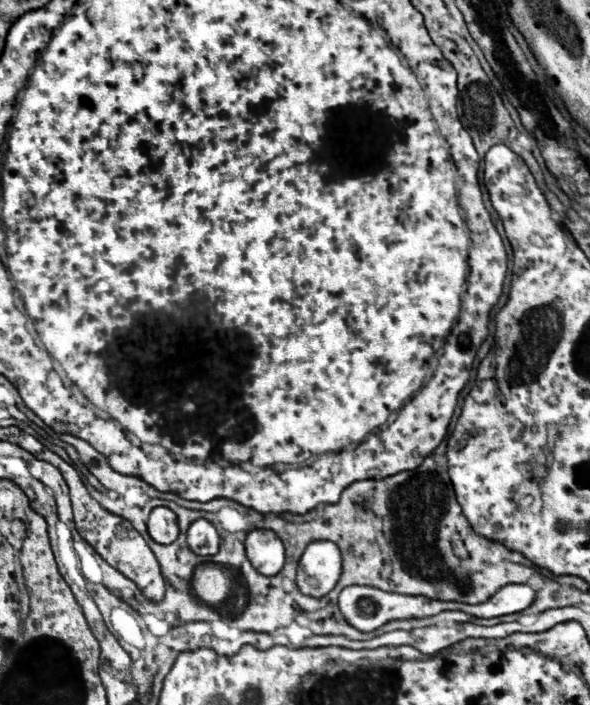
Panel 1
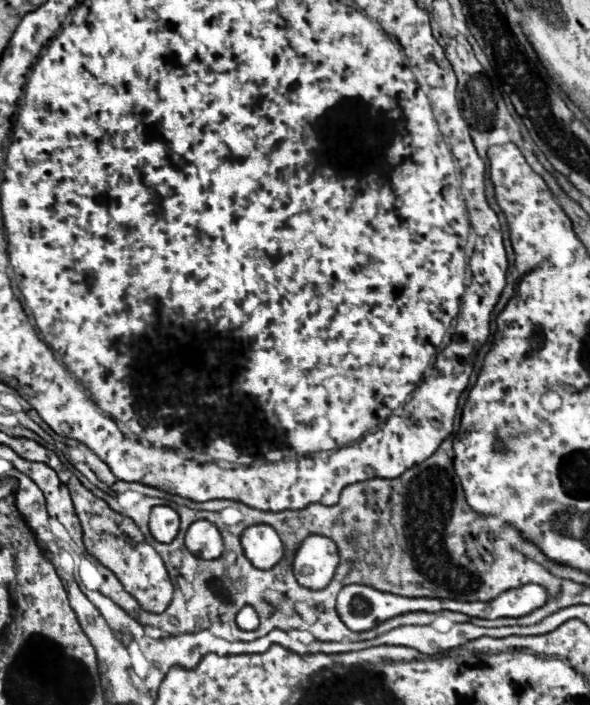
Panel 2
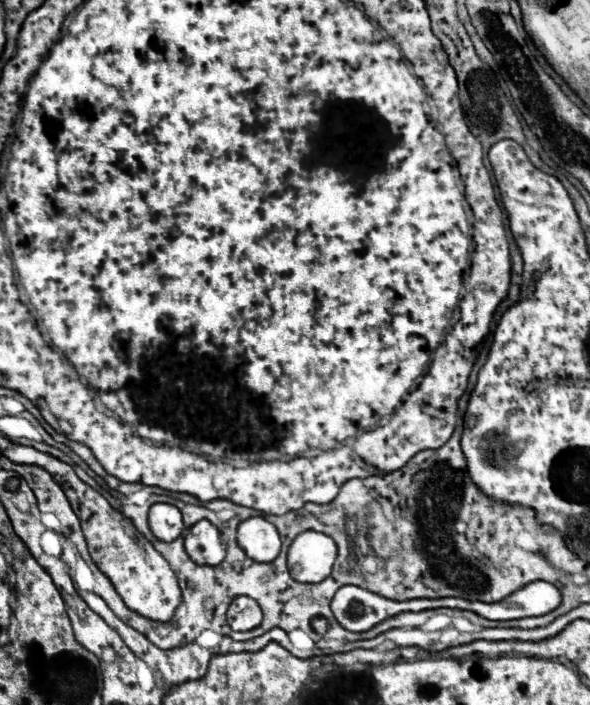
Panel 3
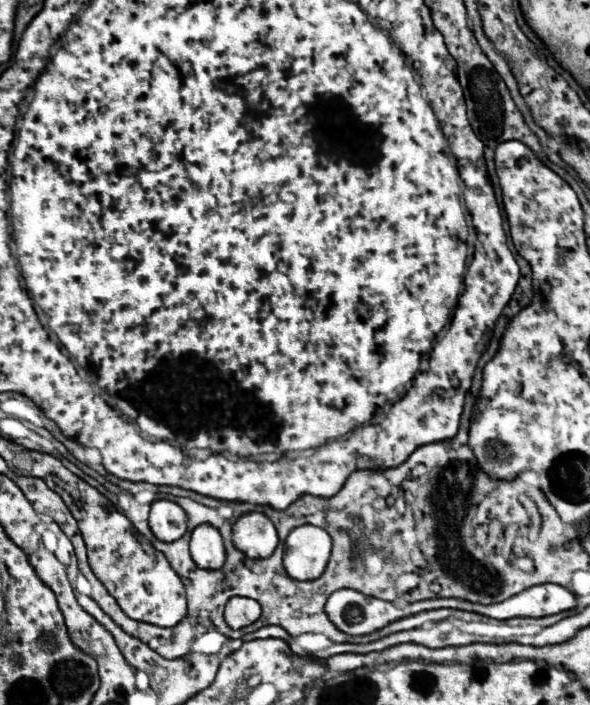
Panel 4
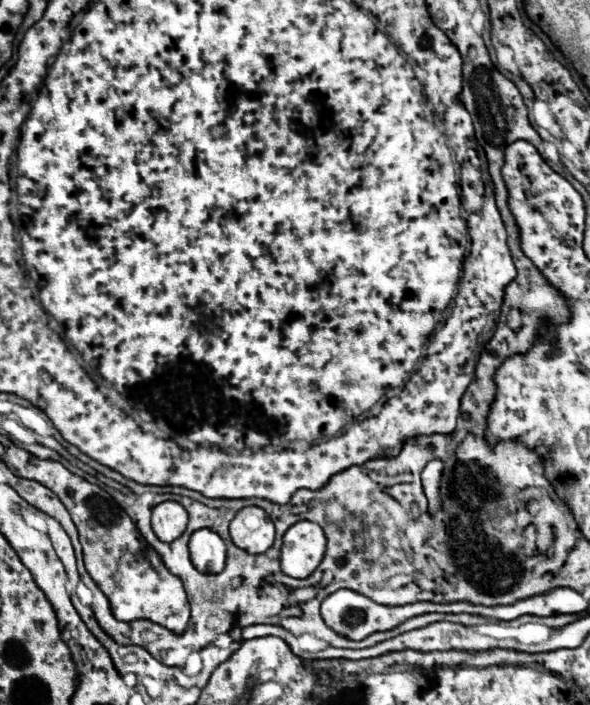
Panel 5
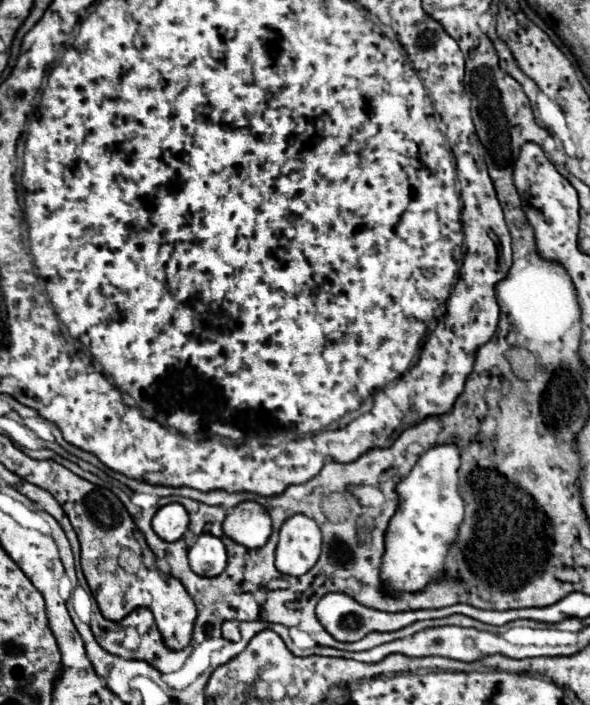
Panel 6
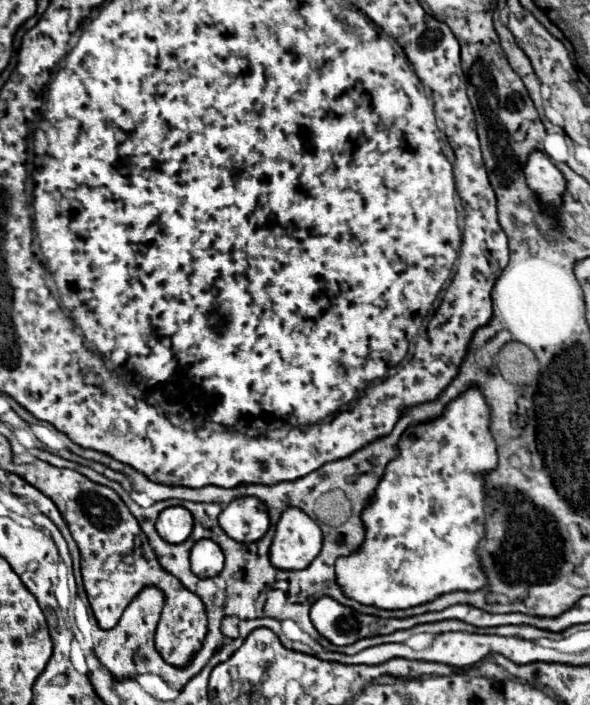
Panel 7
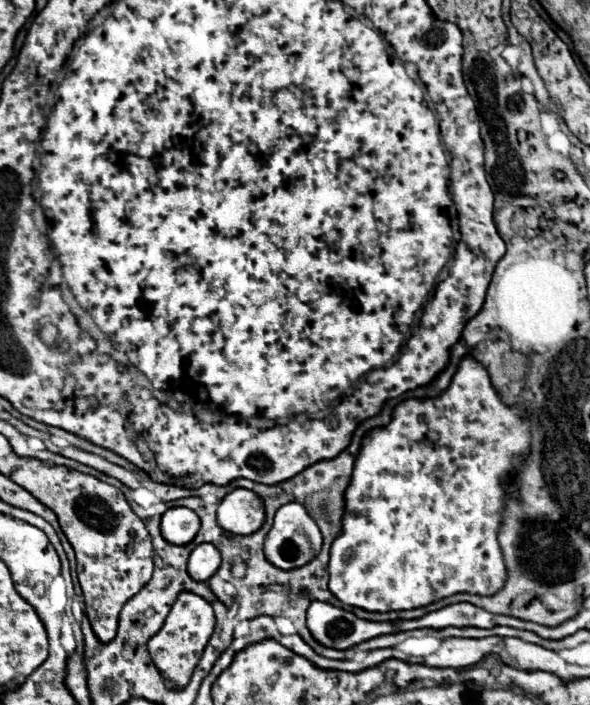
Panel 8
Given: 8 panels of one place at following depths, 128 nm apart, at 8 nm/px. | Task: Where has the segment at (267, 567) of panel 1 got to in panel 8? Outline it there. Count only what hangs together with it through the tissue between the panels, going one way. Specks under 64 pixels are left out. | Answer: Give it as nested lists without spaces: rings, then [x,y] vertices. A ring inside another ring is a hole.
[[[236,488],[218,506],[218,524],[232,534],[254,534],[264,524],[264,502],[258,494]]]

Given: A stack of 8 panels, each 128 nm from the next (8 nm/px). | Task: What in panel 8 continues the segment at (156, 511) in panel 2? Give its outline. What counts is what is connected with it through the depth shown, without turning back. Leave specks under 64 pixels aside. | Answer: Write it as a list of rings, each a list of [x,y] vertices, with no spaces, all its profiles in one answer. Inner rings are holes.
[[[170,508],[164,512],[160,530],[170,544],[188,544],[200,528],[200,518],[188,508]]]

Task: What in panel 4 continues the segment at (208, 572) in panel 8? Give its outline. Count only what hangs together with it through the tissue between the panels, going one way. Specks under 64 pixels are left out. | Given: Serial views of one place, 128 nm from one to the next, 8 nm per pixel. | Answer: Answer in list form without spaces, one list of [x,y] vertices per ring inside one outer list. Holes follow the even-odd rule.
[[[210,524],[196,526],[190,536],[190,554],[198,568],[222,568],[226,554],[220,532]]]

